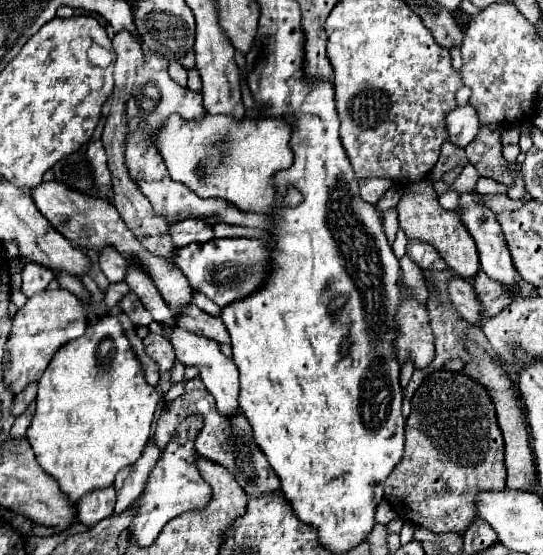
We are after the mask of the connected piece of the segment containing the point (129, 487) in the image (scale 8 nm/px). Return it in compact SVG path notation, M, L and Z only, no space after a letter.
M150 441L146 445L142 457L134 465L130 465L130 467L122 469L122 473L118 473L118 477L114 481L114 489L118 495L114 513L122 513L126 507L136 503L142 489L146 487L146 475L150 475L150 469L154 469L154 465L158 463L158 457L160 457L160 449L154 445L154 441Z

